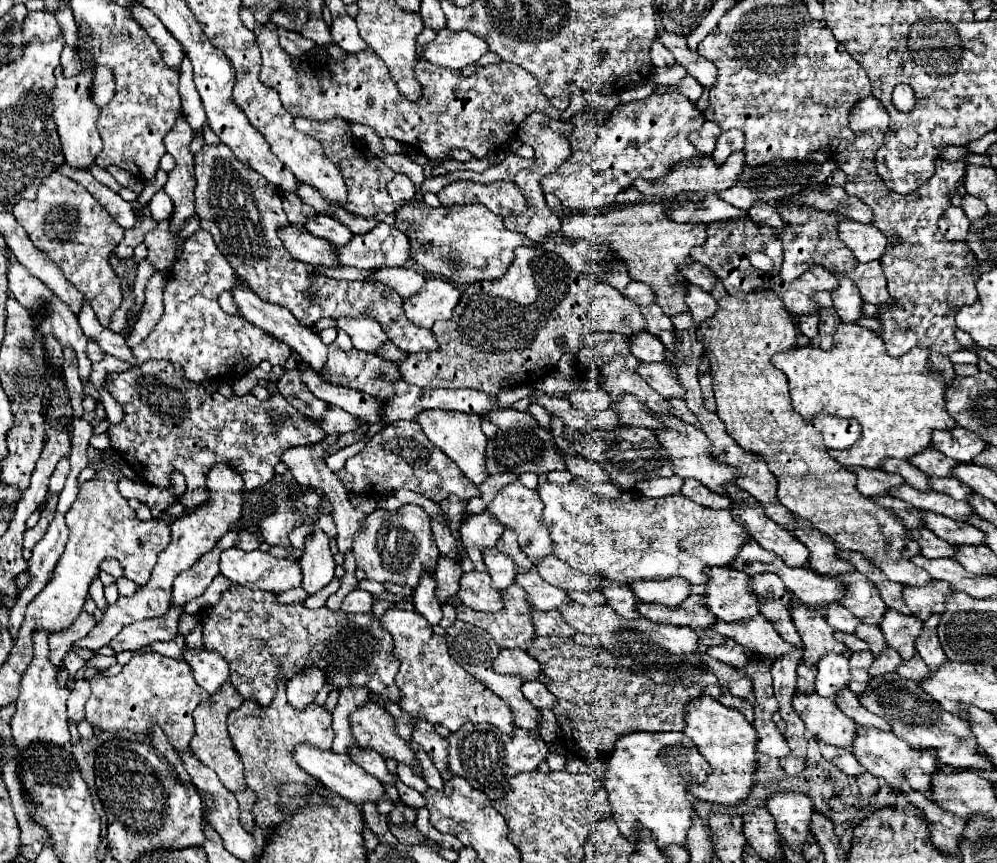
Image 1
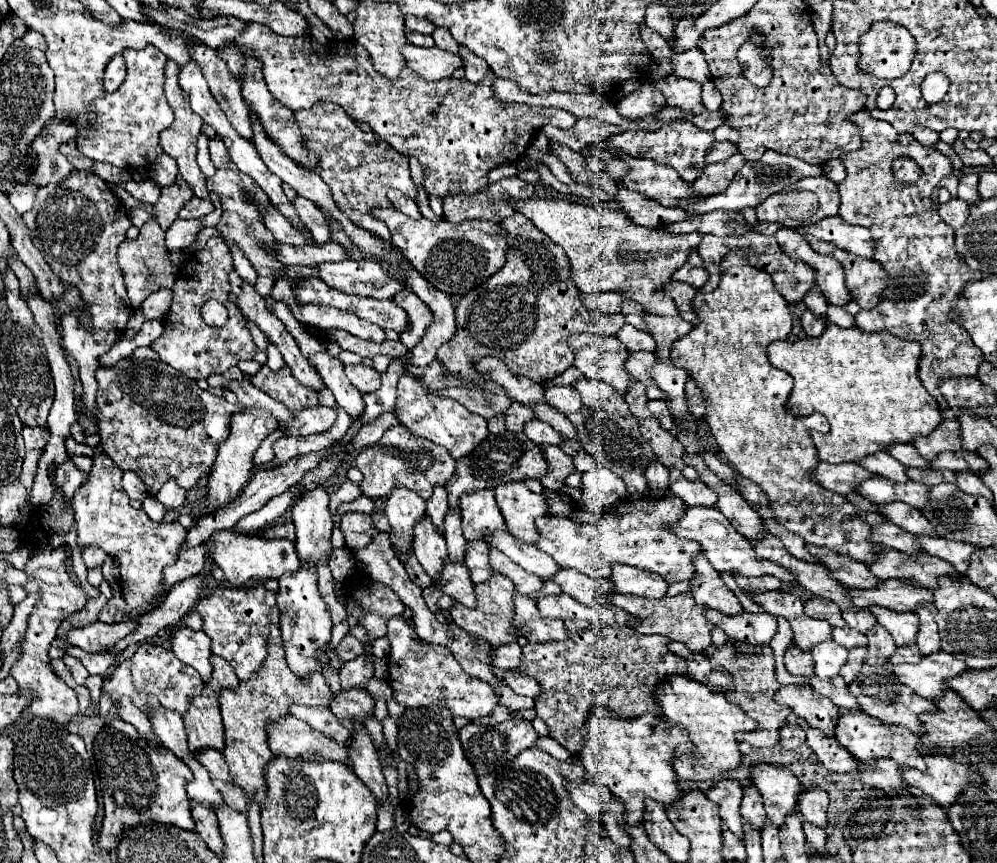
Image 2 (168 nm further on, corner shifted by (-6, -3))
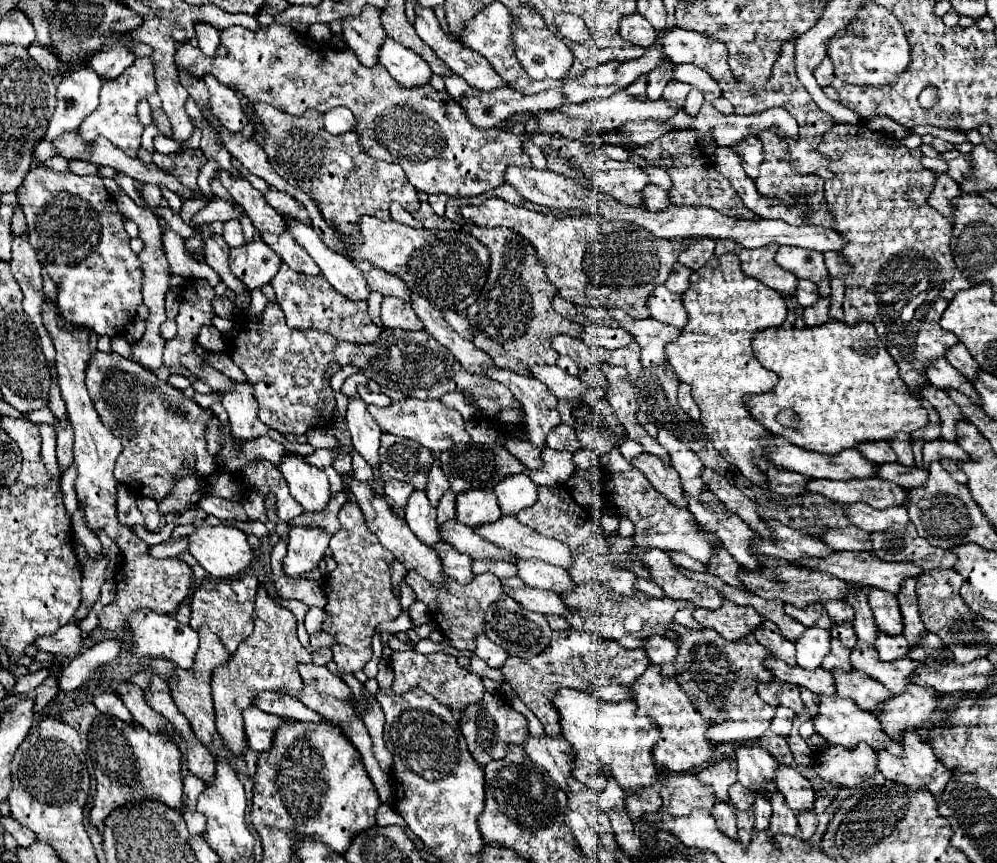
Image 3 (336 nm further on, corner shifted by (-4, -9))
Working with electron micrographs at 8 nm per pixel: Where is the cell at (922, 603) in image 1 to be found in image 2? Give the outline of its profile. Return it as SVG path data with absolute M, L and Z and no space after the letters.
M883 580L875 590L853 590L853 602L859 608L871 608L877 604L899 612L917 612L921 602L933 602L933 592L909 586L909 582Z

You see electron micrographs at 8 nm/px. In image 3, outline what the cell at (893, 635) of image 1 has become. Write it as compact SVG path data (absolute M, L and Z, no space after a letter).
M869 588L869 606L875 616L875 624L885 634L901 634L903 632L903 616L897 604L897 598L891 592L879 592L879 588Z

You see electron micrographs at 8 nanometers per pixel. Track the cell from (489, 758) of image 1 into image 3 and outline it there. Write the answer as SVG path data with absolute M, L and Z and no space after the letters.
M485 690L483 700L479 700L479 704L469 704L467 712L463 712L461 732L465 736L471 756L481 766L485 766L491 760L501 760L505 756L505 744L519 746L527 738L527 720L519 712L515 712L501 694L493 694Z

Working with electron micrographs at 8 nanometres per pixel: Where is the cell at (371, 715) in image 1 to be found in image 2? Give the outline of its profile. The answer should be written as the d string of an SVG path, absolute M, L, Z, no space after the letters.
M363 688L361 690L347 690L347 692L341 692L333 698L331 712L339 720L357 722L363 726L365 720L375 714L375 700Z

